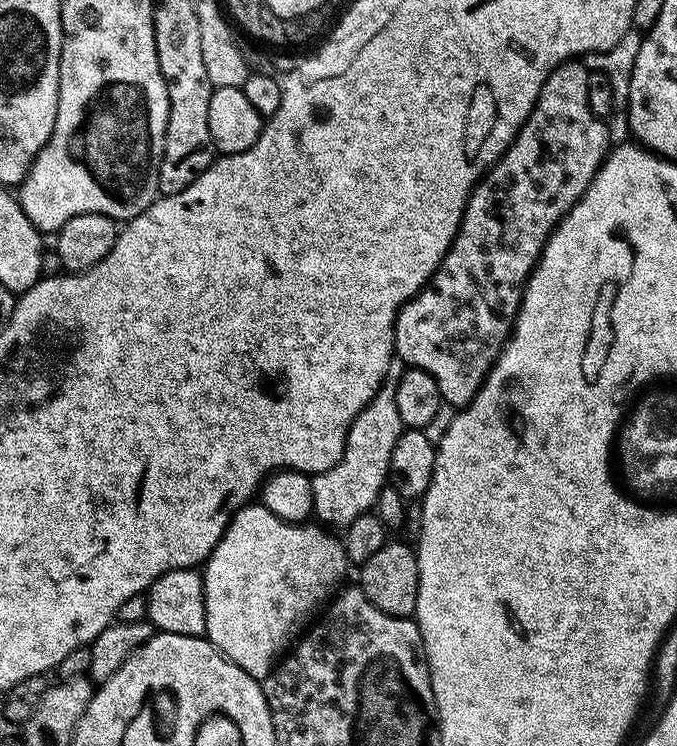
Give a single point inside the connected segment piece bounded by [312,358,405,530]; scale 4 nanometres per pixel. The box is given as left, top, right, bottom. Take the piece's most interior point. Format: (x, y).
(350, 489)

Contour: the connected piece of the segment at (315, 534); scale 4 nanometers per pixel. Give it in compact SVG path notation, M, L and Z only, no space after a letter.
M249 502L232 515L232 521L218 546L208 555L202 568L206 639L227 660L235 662L255 680L263 681L265 676L270 675L285 653L297 643L301 633L313 623L317 613L345 583L344 571L350 568L350 561L344 552L341 537L331 534L336 535L312 522L287 524L282 518L270 514L263 504Z

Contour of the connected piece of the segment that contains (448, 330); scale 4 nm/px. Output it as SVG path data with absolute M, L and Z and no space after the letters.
M579 59L568 60L565 64L559 64L548 75L542 90L538 94L534 110L528 116L528 121L520 127L519 134L514 138L512 145L500 155L498 163L492 165L476 184L476 189L473 190L472 196L468 199L458 234L450 246L446 258L442 258L438 270L428 279L421 292L400 307L400 313L396 319L395 355L409 368L426 370L426 374L430 374L430 378L434 378L434 382L438 382L441 401L445 404L453 404L458 410L471 402L478 394L478 390L484 385L484 379L488 377L488 371L500 357L504 343L512 335L512 328L516 325L516 316L520 313L520 303L524 297L524 285L527 284L536 265L539 264L540 255L546 246L546 242L552 237L552 231L560 225L560 219L584 197L584 192L590 186L592 179L595 178L598 169L604 165L604 159L609 154L610 143L608 144L608 128L606 126L608 124L597 117L590 108L590 102L587 101L587 82L590 72L588 68L584 69L580 64L583 63Z

